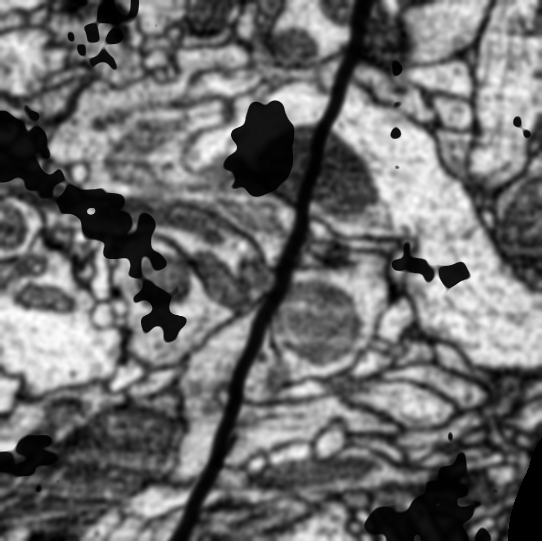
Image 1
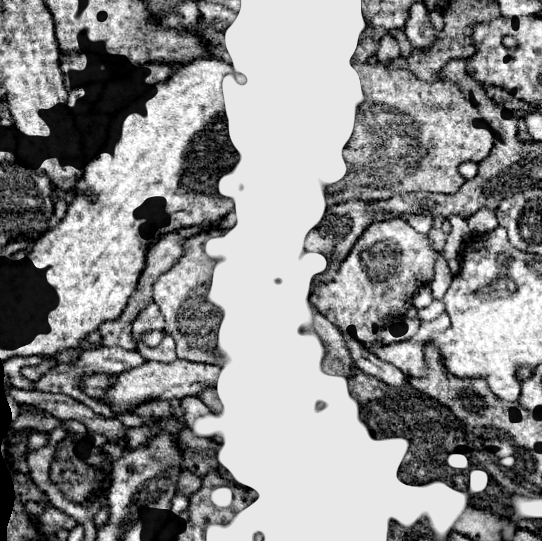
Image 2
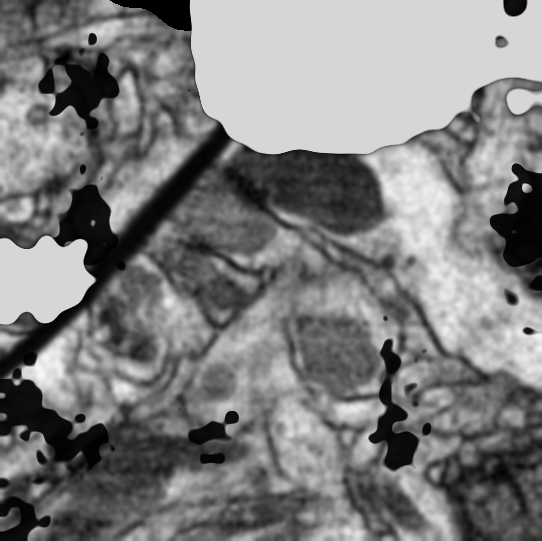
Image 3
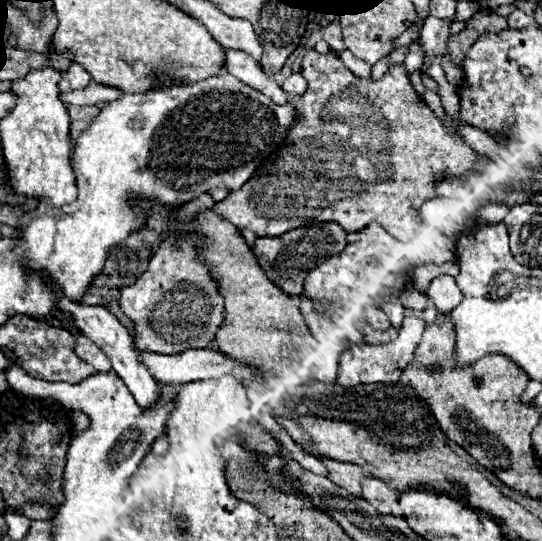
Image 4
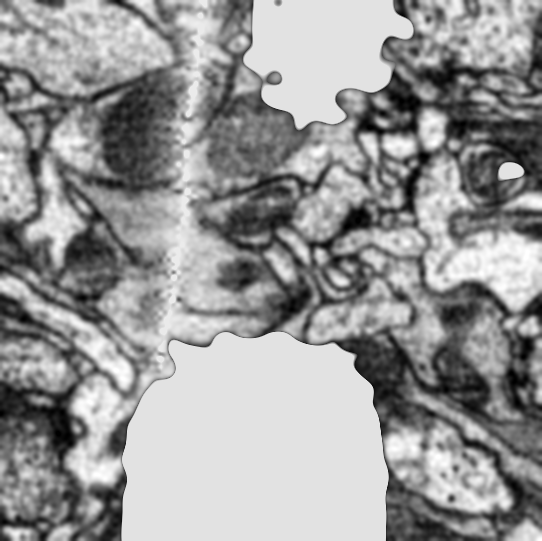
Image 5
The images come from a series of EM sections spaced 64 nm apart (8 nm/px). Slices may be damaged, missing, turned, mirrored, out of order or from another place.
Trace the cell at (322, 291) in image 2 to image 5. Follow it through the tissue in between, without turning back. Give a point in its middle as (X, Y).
(341, 198)

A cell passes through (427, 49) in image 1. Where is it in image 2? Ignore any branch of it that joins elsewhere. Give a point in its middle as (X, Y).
(90, 16)

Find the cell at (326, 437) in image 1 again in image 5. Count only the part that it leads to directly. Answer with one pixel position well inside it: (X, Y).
(86, 337)

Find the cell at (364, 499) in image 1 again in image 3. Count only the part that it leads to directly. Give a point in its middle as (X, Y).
(373, 519)

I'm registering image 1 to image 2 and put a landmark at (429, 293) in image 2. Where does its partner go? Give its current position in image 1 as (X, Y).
(111, 304)

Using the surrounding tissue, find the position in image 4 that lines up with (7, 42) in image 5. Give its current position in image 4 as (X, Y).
(69, 32)

